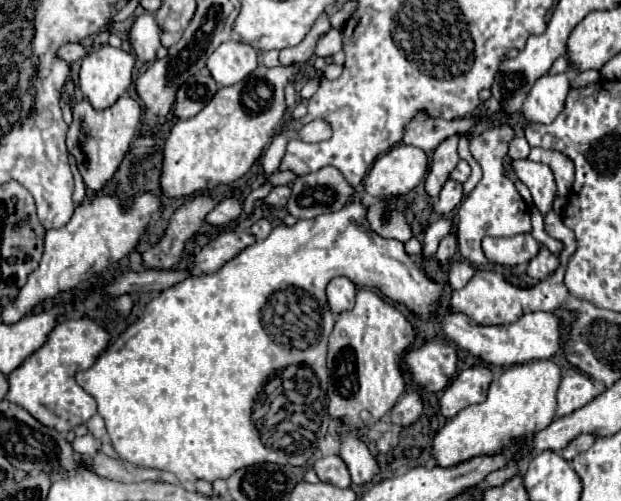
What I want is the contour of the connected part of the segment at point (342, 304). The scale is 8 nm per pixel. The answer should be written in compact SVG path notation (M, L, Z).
M334 278L328 284L328 302L334 314L350 310L350 306L354 306L354 296L356 296L356 286L352 286L352 280L348 278Z

